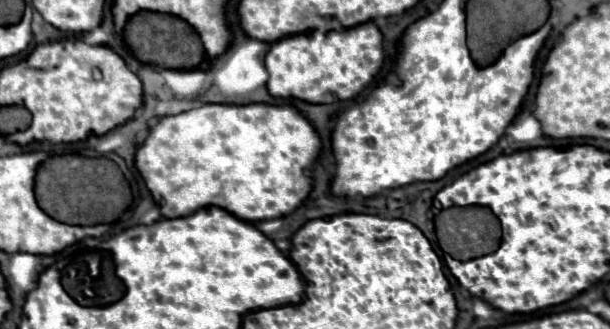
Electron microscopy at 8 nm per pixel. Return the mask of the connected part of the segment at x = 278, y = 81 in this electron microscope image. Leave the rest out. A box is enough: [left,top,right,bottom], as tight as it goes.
[265,21,383,103]

